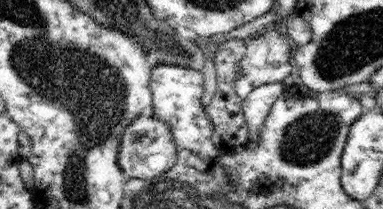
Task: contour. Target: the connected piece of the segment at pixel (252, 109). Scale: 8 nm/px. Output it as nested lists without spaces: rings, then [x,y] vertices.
[[[283,81],[278,83],[265,83],[261,86],[256,86],[242,100],[242,111],[245,113],[246,120],[249,123],[250,139],[247,142],[252,143],[260,136],[260,128],[263,125],[268,112],[271,110],[275,100],[283,94],[286,86]]]

